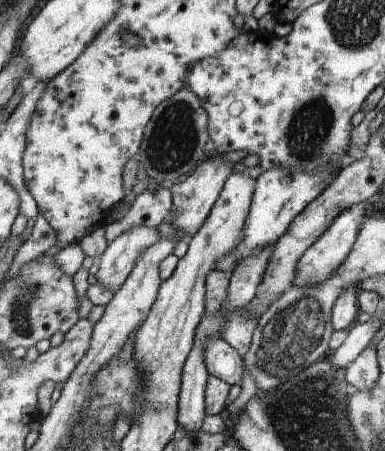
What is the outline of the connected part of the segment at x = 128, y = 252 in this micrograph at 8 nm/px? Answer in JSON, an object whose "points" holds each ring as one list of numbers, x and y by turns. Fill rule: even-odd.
{"points":[[132,227,123,232,105,246,96,272,98,283,117,293,136,268,140,252,159,240,158,230,150,227]]}

